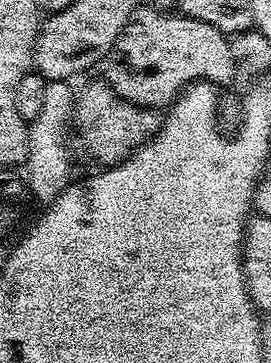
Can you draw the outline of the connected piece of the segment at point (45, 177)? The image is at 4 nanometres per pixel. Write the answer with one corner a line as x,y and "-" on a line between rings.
51,80
46,83
43,90
43,106
39,109
39,114
34,120
28,121
29,129
29,152
25,156
23,165
23,183
28,195
34,196
41,203
41,206
48,206
57,199
57,195
63,191
71,182
69,176
69,140
65,135
70,135
71,121
73,119
73,102
75,99
74,89
69,89
70,85
63,80

